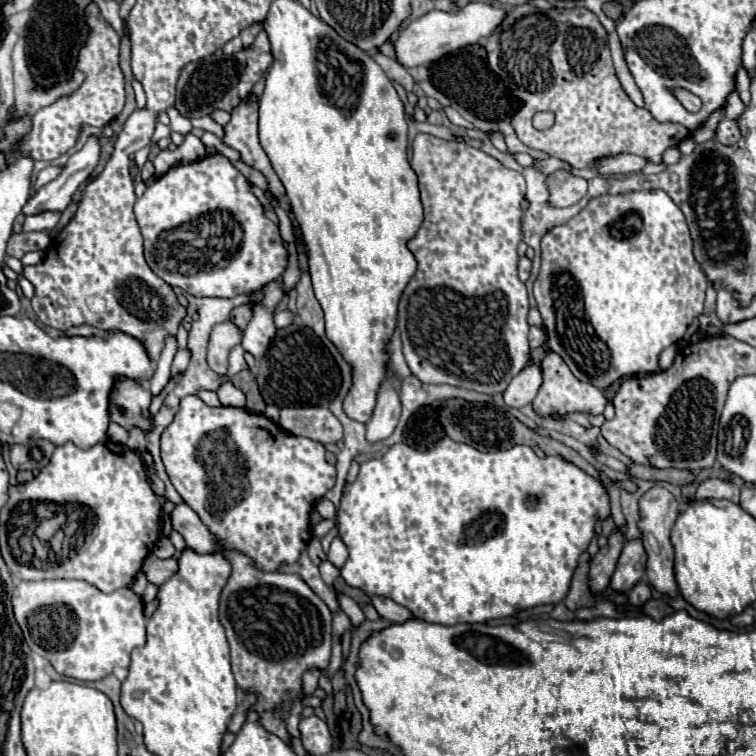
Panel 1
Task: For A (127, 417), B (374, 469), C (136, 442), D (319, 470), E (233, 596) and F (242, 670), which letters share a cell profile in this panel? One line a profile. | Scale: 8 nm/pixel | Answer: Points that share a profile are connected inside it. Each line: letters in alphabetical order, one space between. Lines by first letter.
A
B
C
D
E F

